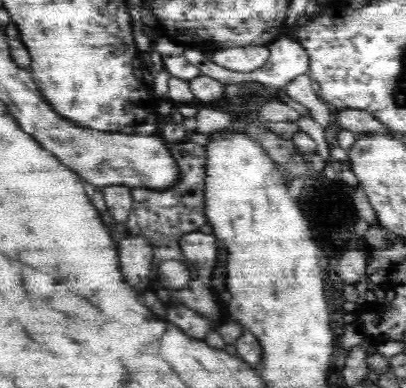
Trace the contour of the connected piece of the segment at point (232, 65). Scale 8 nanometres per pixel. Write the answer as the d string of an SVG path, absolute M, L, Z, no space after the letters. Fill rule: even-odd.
M261 45L242 46L216 50L212 55L206 56L216 65L222 65L232 71L248 73L266 65L270 57L270 50L268 46Z

